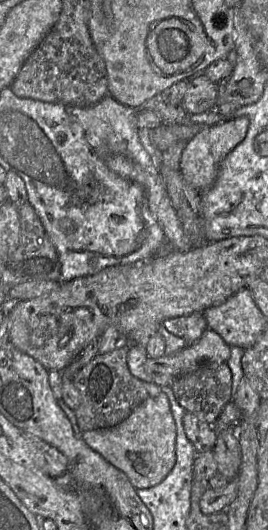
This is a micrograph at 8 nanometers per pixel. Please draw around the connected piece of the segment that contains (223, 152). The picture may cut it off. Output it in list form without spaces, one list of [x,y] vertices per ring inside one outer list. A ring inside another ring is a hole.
[[[240,117],[208,126],[188,141],[182,152],[179,167],[184,180],[200,194],[209,190],[218,177],[219,167],[223,159],[244,140],[249,123],[247,117]]]

